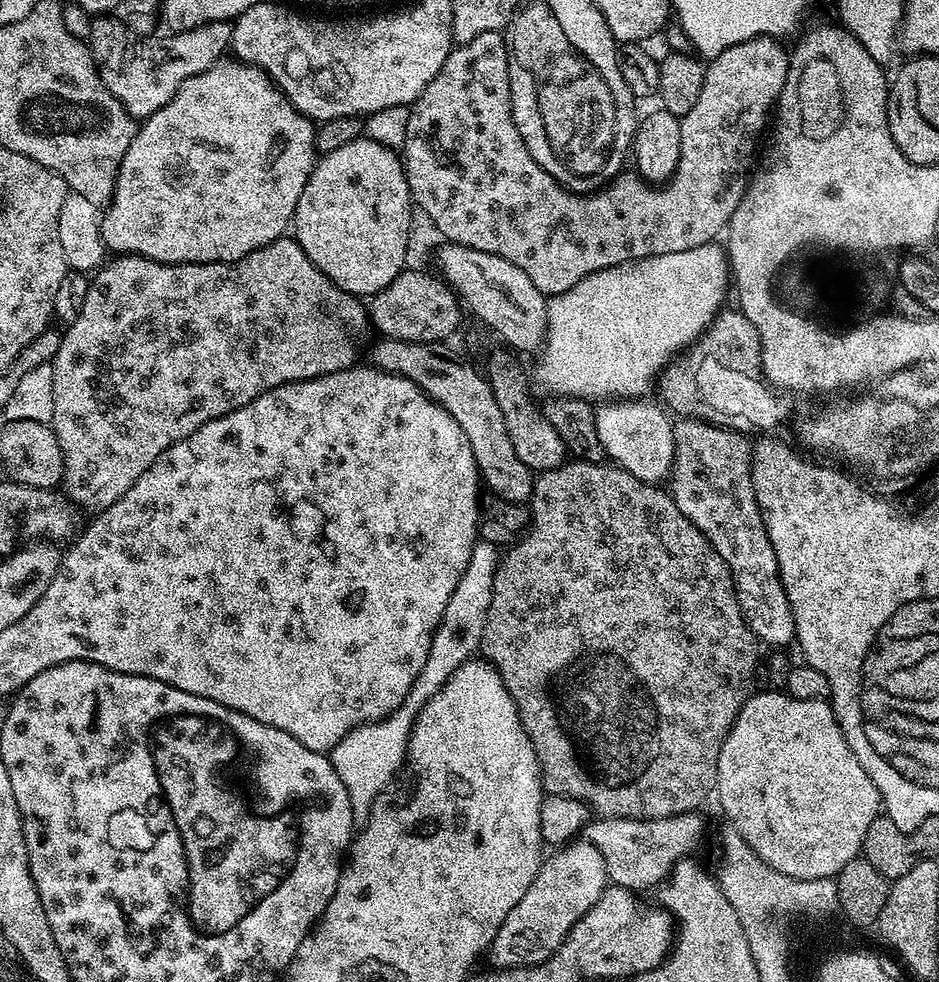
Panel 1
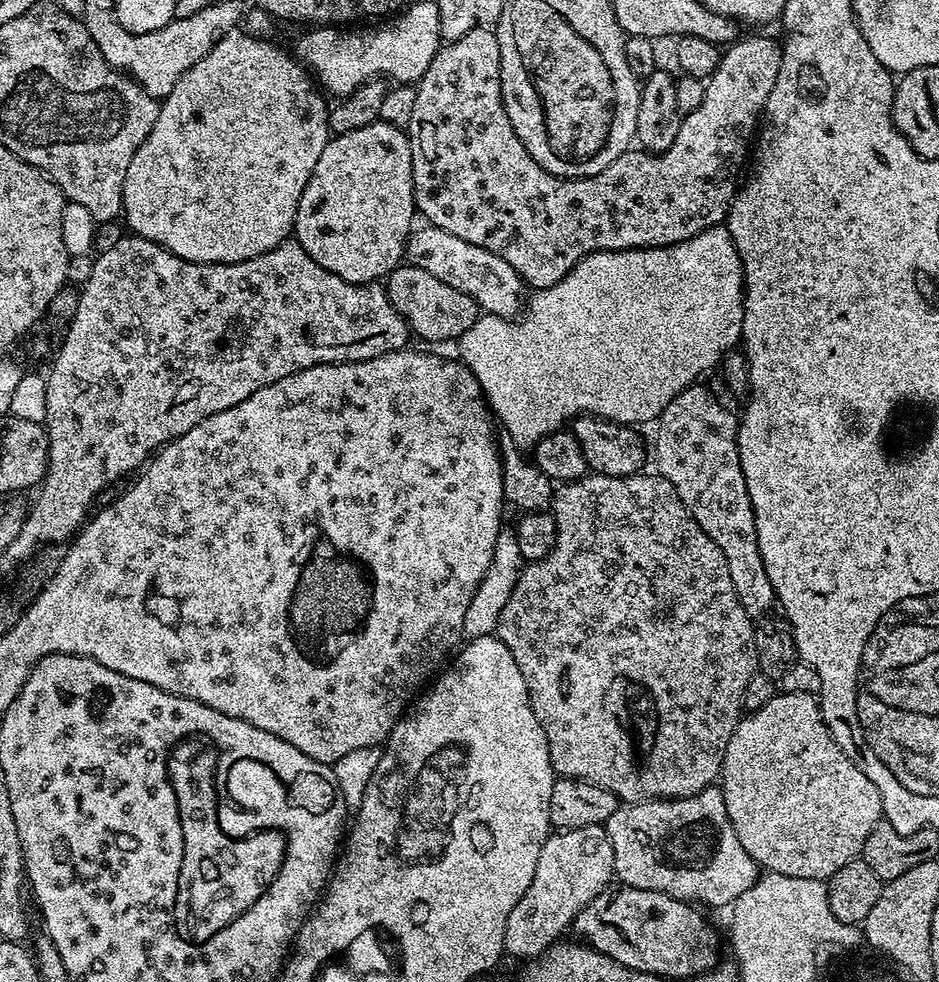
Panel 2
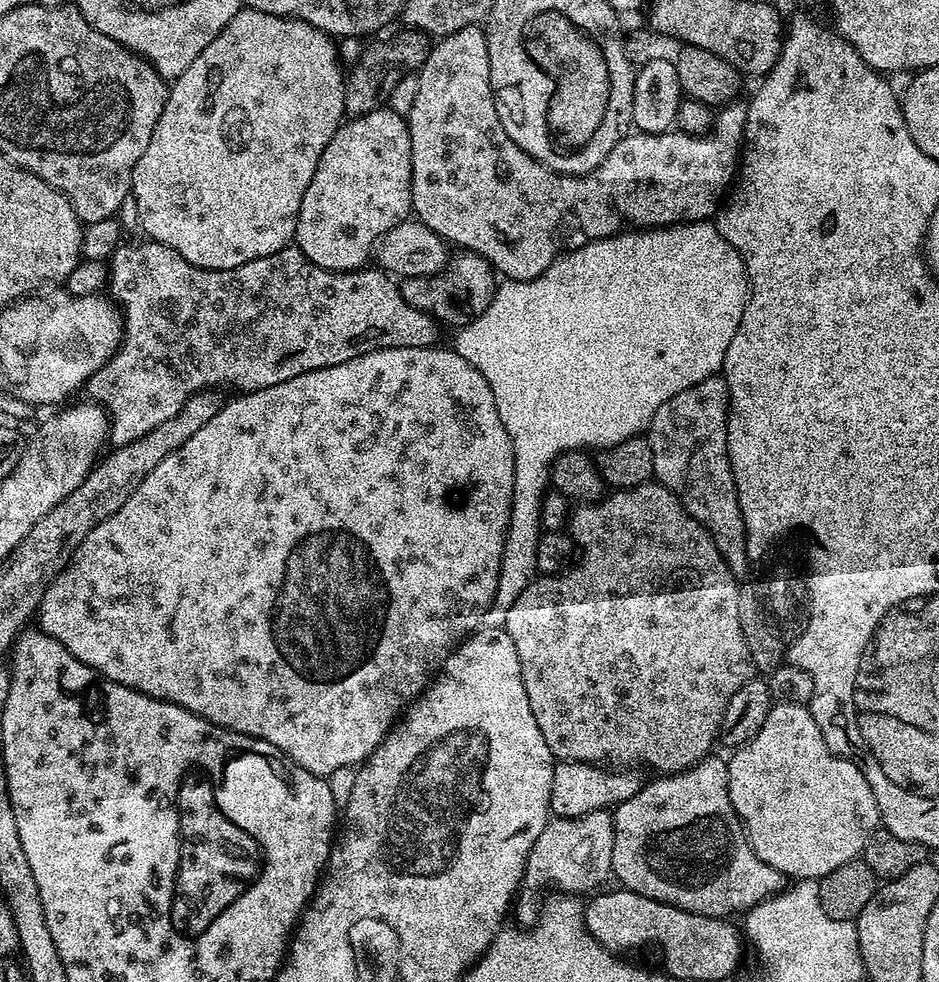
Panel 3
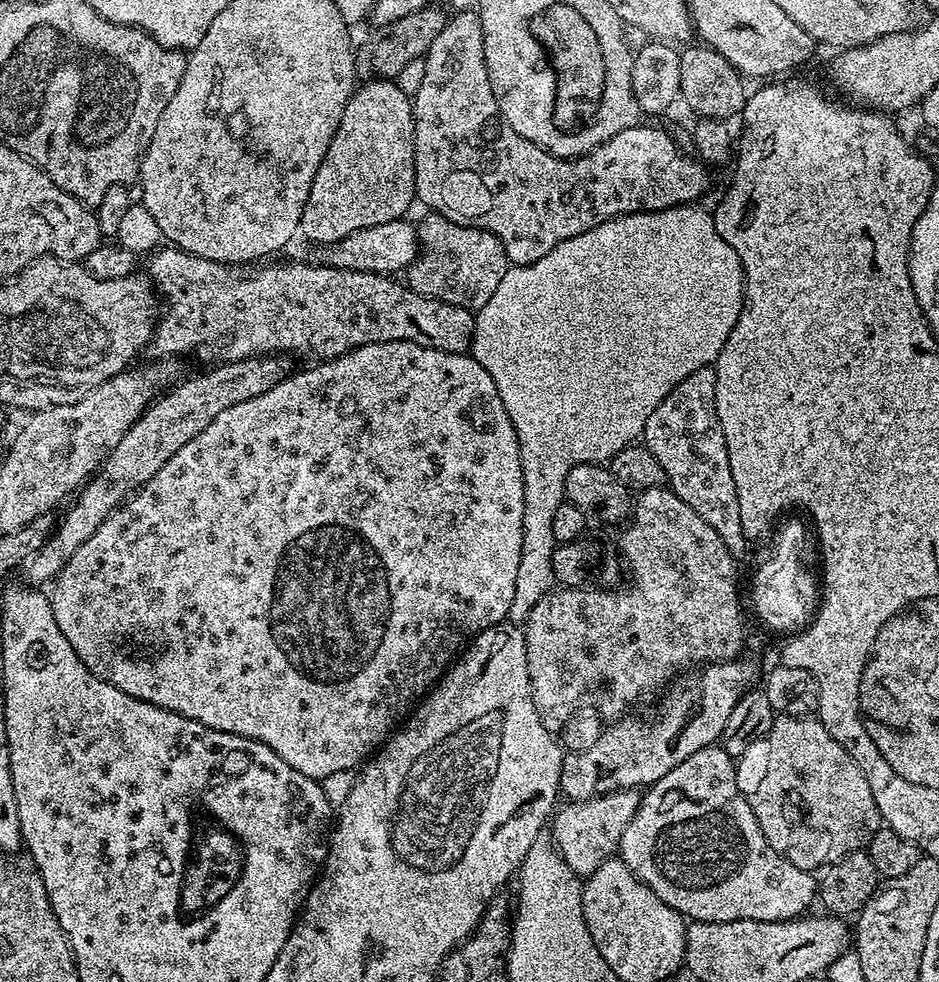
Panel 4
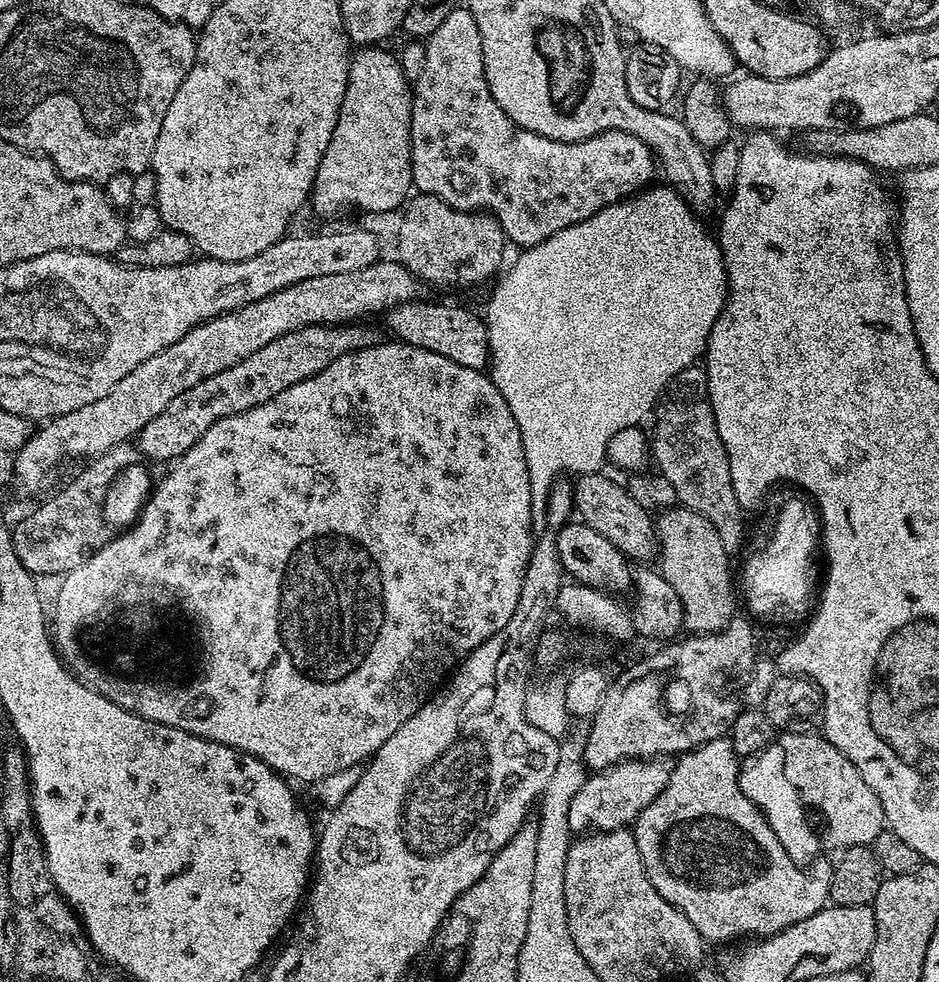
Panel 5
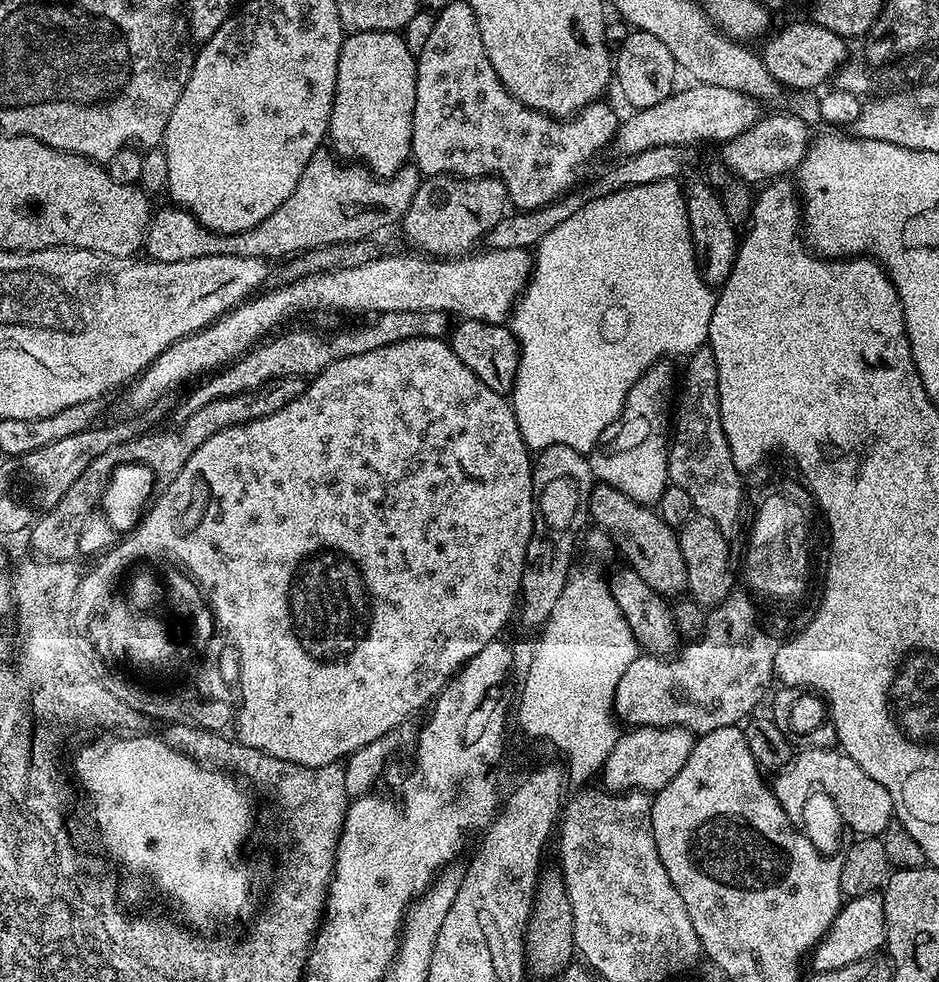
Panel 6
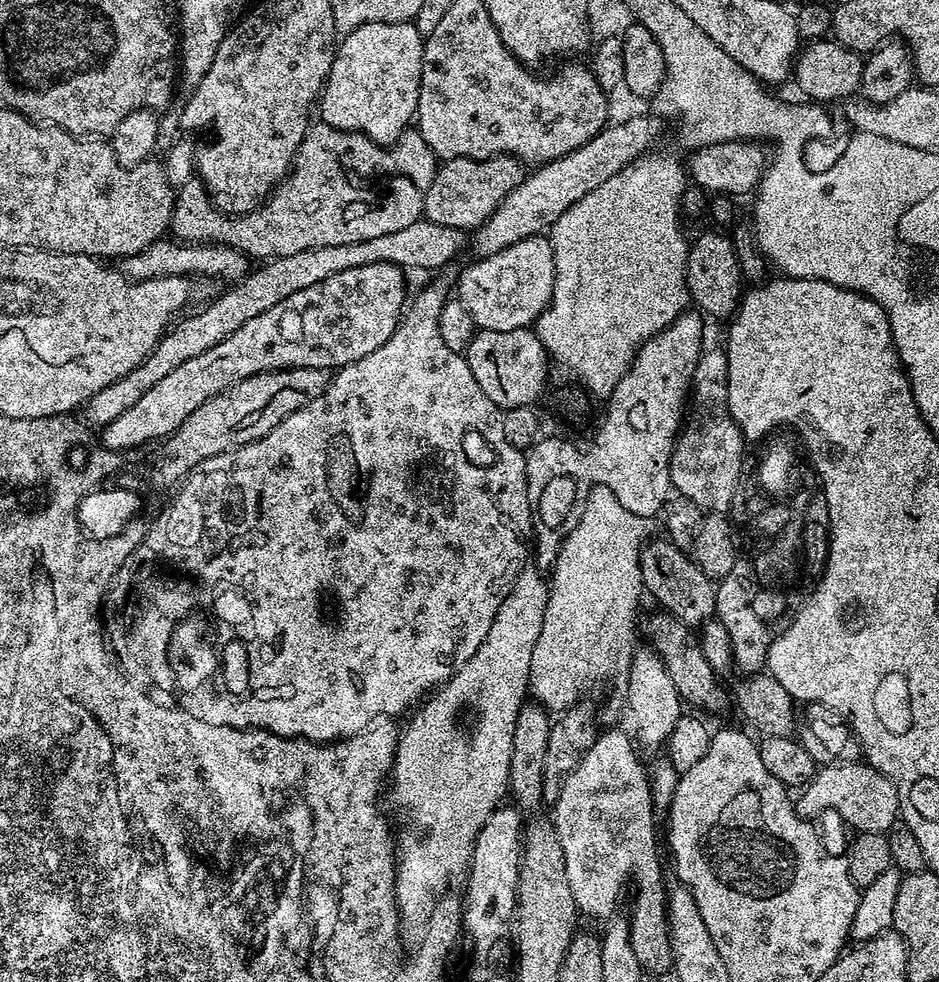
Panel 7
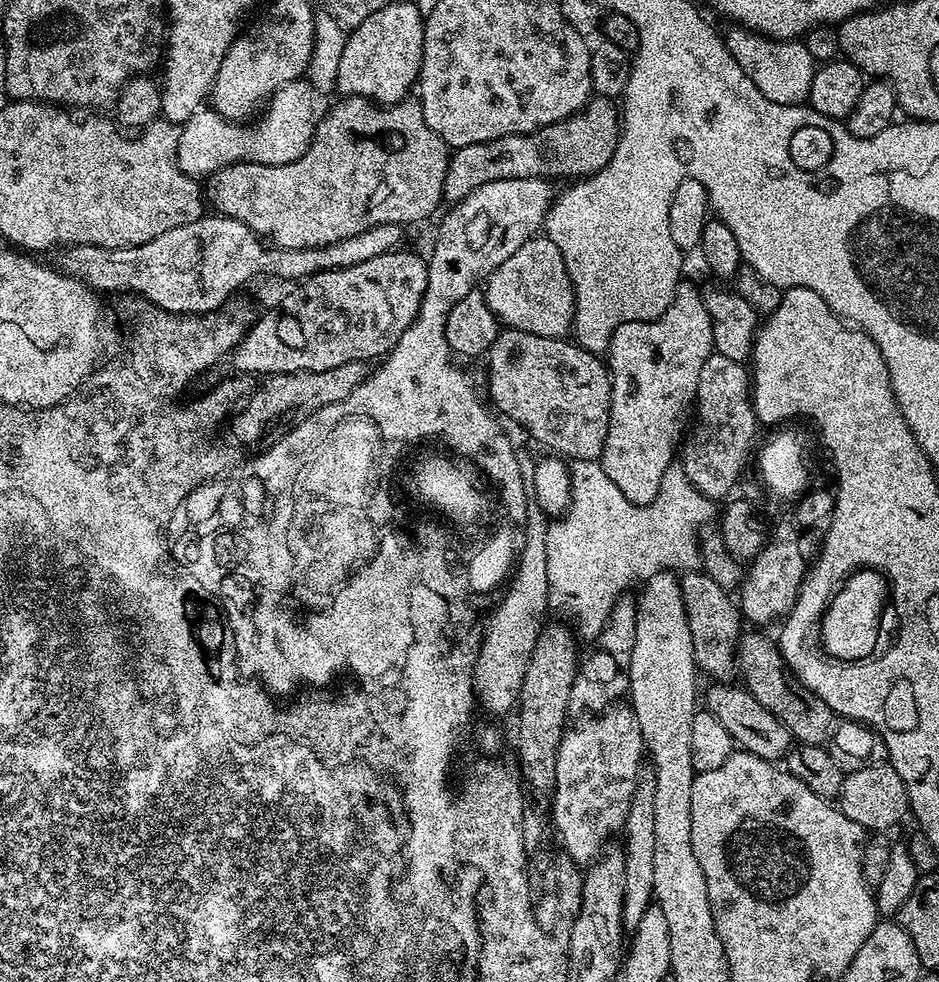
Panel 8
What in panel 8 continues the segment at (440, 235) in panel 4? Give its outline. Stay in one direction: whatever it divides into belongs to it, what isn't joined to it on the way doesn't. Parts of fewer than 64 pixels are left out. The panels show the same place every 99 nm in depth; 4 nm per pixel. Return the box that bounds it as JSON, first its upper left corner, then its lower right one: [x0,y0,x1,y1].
[443,98,622,202]

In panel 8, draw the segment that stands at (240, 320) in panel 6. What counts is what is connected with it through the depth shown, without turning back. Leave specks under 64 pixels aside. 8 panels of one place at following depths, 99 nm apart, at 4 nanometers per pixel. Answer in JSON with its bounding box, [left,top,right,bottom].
[482,234,576,338]

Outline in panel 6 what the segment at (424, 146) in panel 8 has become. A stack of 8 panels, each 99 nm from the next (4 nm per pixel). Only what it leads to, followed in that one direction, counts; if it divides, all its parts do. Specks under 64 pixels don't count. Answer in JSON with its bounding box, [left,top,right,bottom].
[143,150,421,262]

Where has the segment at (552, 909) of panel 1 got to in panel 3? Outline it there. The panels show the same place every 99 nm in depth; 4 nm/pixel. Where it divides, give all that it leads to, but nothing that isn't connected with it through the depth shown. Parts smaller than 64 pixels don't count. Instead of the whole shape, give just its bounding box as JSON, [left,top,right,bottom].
[514,810,614,926]

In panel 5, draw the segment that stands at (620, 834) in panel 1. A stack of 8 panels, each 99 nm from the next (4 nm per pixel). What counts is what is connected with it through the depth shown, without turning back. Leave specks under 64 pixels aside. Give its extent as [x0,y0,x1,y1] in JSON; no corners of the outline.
[634,739,833,945]

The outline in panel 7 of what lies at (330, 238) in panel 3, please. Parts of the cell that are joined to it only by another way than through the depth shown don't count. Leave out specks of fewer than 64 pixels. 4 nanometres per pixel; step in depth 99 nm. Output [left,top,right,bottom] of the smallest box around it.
[318,22,425,144]

